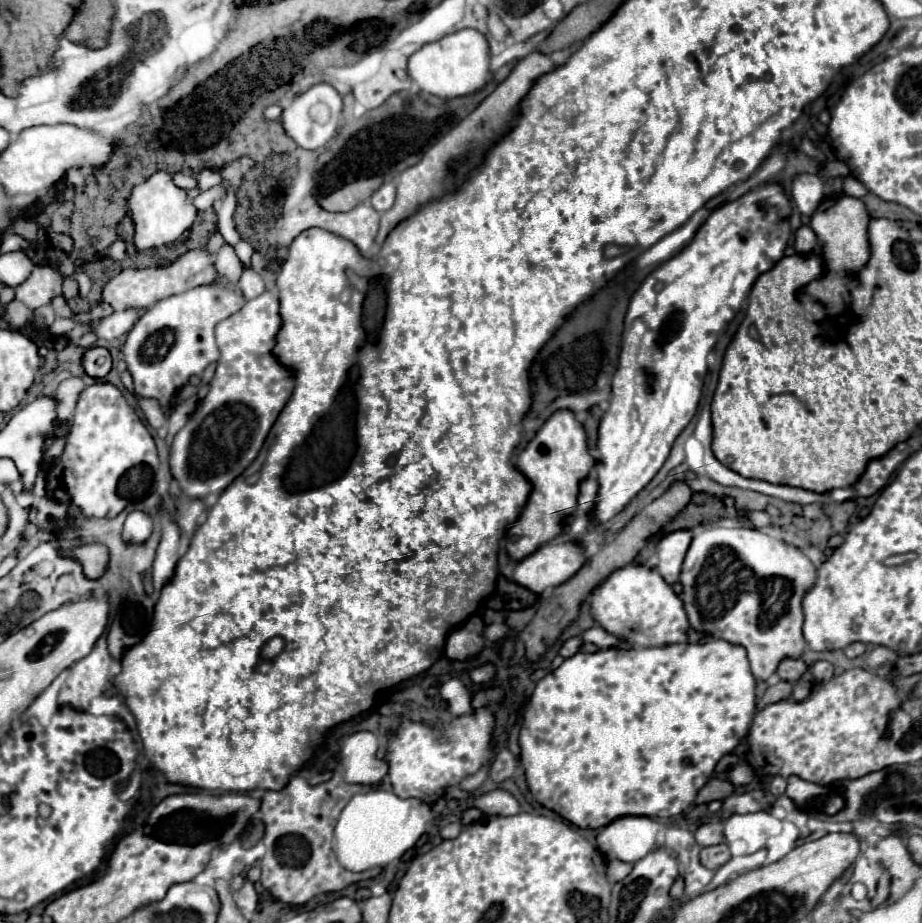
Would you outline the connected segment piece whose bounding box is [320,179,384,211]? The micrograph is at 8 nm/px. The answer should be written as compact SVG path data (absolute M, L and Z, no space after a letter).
M360 179L360 183L348 183L322 197L320 205L328 211L350 211L356 205L364 203L382 183L384 179Z

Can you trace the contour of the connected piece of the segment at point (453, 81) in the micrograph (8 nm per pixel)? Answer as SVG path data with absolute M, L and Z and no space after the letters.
M462 29L450 33L434 43L426 43L408 59L408 73L424 93L454 99L480 91L490 77L490 45L484 33L476 29Z

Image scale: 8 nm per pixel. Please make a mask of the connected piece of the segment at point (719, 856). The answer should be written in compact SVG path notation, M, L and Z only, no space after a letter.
M726 843L702 847L702 853L700 853L700 861L708 869L720 869L724 863L730 861L730 857L732 857L730 855L730 847Z

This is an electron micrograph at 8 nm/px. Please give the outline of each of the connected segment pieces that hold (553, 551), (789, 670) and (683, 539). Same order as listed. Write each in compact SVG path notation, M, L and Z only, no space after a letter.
M560 541L542 545L534 555L514 565L514 581L522 587L542 593L548 587L558 587L568 581L584 565L584 545Z
M784 659L782 663L780 663L780 667L778 667L778 677L780 679L784 679L784 681L790 681L790 683L796 683L800 677L802 677L802 673L806 673L810 667L802 661L802 659Z
M680 529L674 533L668 533L664 539L658 541L658 567L656 571L662 575L662 579L668 585L674 585L678 581L682 561L686 557L688 545L692 541L692 531Z

